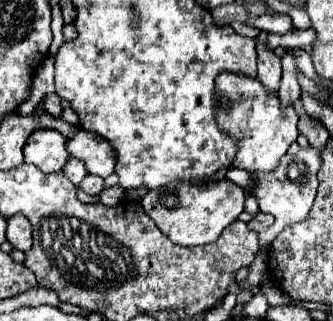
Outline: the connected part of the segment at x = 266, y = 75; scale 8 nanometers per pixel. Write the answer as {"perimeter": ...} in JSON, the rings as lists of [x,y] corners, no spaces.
{"perimeter":[[[261,32],[257,38],[257,54],[259,54],[259,74],[257,80],[265,86],[269,94],[275,94],[279,90],[281,80],[281,60],[265,46],[267,32]]]}

